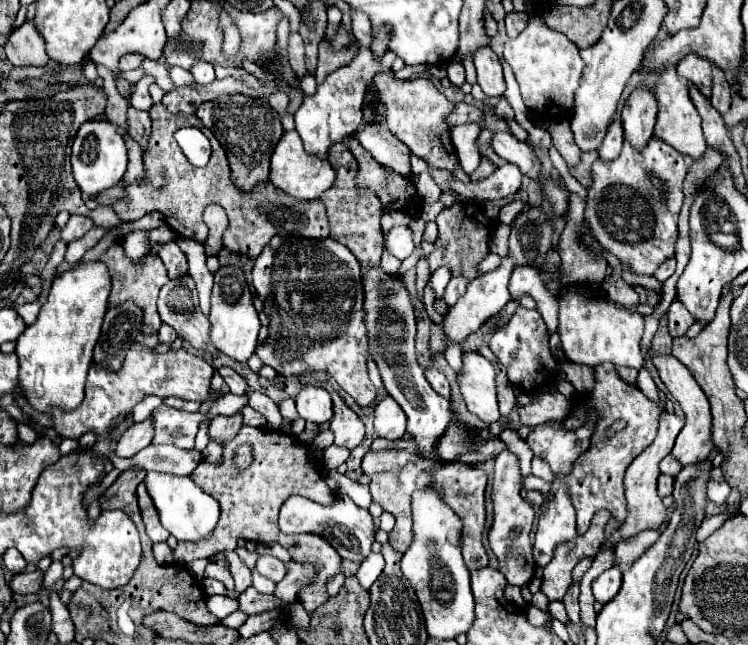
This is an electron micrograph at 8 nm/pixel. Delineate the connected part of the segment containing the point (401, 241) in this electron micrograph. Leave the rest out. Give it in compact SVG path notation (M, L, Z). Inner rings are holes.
M408 225L392 227L392 229L388 231L386 247L388 247L398 259L406 259L408 255L412 255L412 251L414 251L414 235L412 235L412 229L410 229Z

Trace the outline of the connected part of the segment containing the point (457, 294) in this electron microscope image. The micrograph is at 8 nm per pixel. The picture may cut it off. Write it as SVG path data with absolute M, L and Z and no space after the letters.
M452 277L450 283L448 283L448 287L446 287L446 293L444 293L446 305L452 307L466 293L466 287L468 287L466 277Z

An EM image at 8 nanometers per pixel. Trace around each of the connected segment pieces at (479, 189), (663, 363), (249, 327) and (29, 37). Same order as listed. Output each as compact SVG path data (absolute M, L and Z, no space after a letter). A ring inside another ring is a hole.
M506 163L506 165L498 167L486 179L480 179L480 181L474 181L474 183L458 181L456 191L466 201L484 203L484 201L490 201L490 199L502 199L502 197L516 193L520 189L520 181L522 181L520 169L512 163Z
M652 355L652 363L658 369L660 379L664 381L664 385L668 387L668 391L672 393L672 397L680 403L684 415L686 415L686 425L680 431L680 435L676 437L676 445L672 449L672 455L682 463L698 463L702 459L706 459L712 451L714 451L714 443L712 443L712 435L710 435L710 427L712 427L712 417L710 417L710 405L706 395L702 393L702 389L698 387L698 383L694 381L692 373L680 365L678 359L668 357L668 355Z
M220 267L214 273L214 287L212 287L212 309L210 309L210 343L224 355L246 363L258 345L258 331L260 319L252 305L252 295L248 283L238 267Z
M26 21L20 25L12 35L10 41L6 43L6 55L10 63L14 65L46 65L50 59L44 51L44 41L42 35L38 33L38 27L34 21Z

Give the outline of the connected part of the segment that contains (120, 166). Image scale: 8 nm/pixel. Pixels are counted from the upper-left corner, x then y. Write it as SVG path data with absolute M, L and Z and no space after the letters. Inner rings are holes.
M86 121L74 139L72 145L72 169L74 169L74 179L82 193L98 195L104 189L110 189L120 183L122 175L126 173L126 163L128 163L128 151L124 137L118 133L118 129L110 121Z

